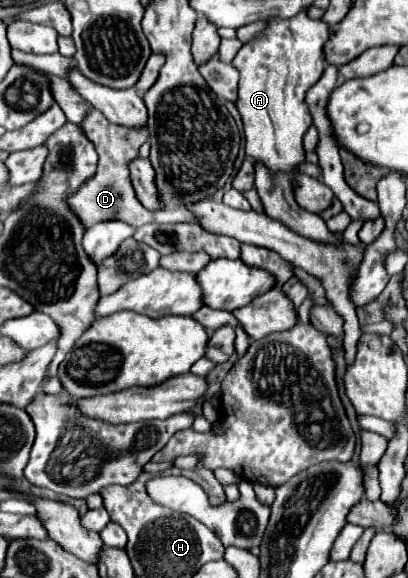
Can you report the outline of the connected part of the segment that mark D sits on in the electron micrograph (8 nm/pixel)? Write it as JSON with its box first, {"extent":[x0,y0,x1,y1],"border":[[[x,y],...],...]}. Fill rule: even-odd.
{"extent":[67,109,193,229],"border":[[[89,109],[87,117],[79,123],[79,127],[81,127],[81,133],[95,145],[95,151],[99,155],[99,165],[97,165],[95,175],[91,179],[87,179],[75,193],[71,193],[67,197],[69,209],[75,211],[75,217],[79,217],[79,221],[85,227],[97,225],[99,221],[127,221],[127,225],[131,225],[135,229],[139,229],[151,221],[155,221],[155,223],[193,221],[193,217],[187,209],[183,209],[183,211],[173,209],[173,213],[149,211],[139,203],[135,189],[131,185],[129,163],[139,157],[139,147],[147,141],[147,131],[135,131],[135,129],[121,127],[121,125],[113,125],[97,109]]]}

